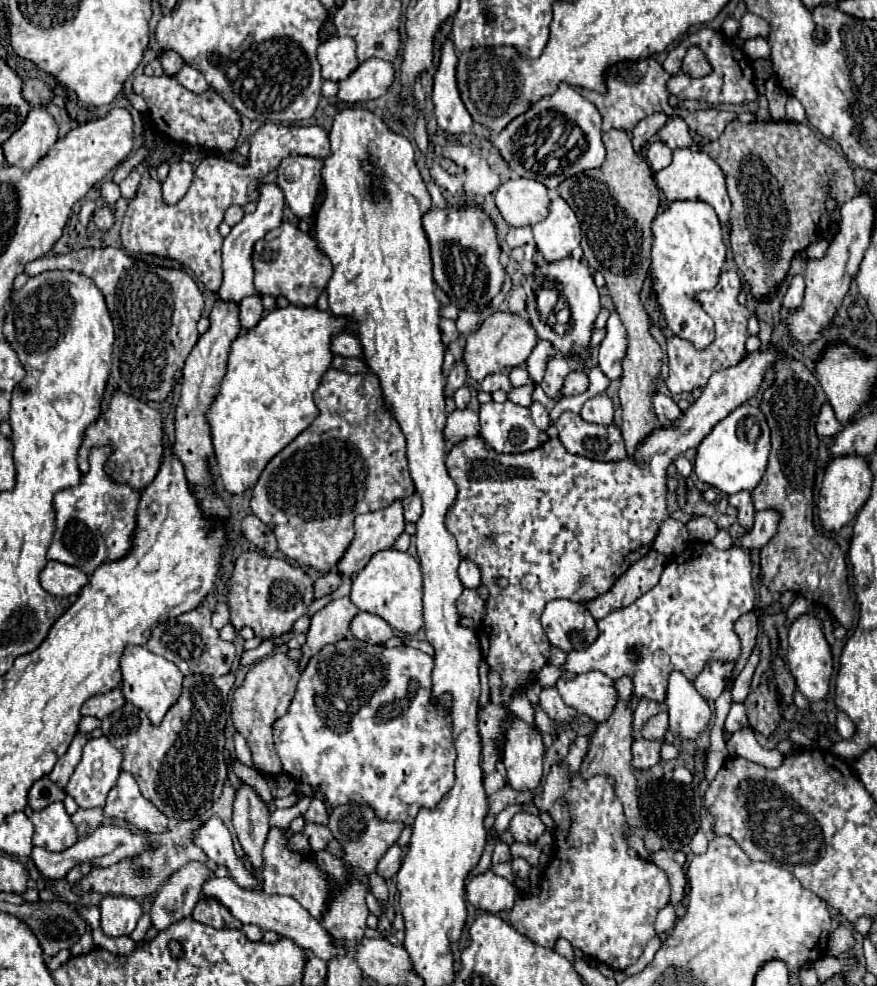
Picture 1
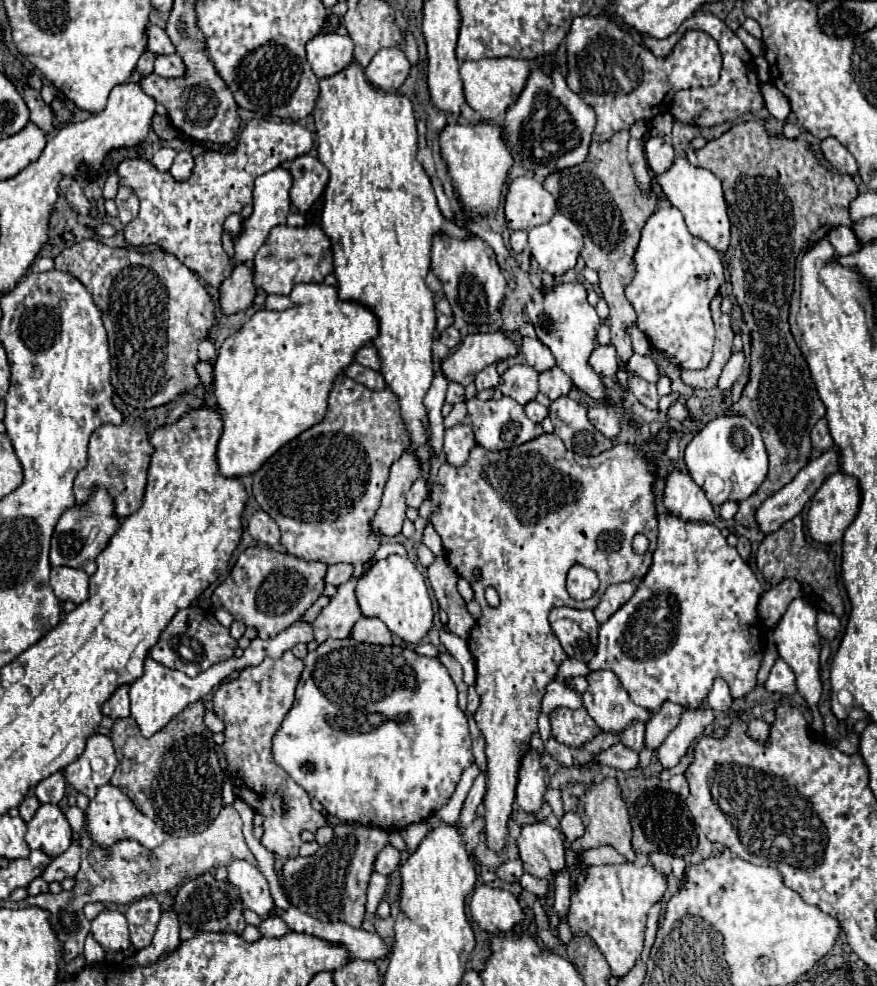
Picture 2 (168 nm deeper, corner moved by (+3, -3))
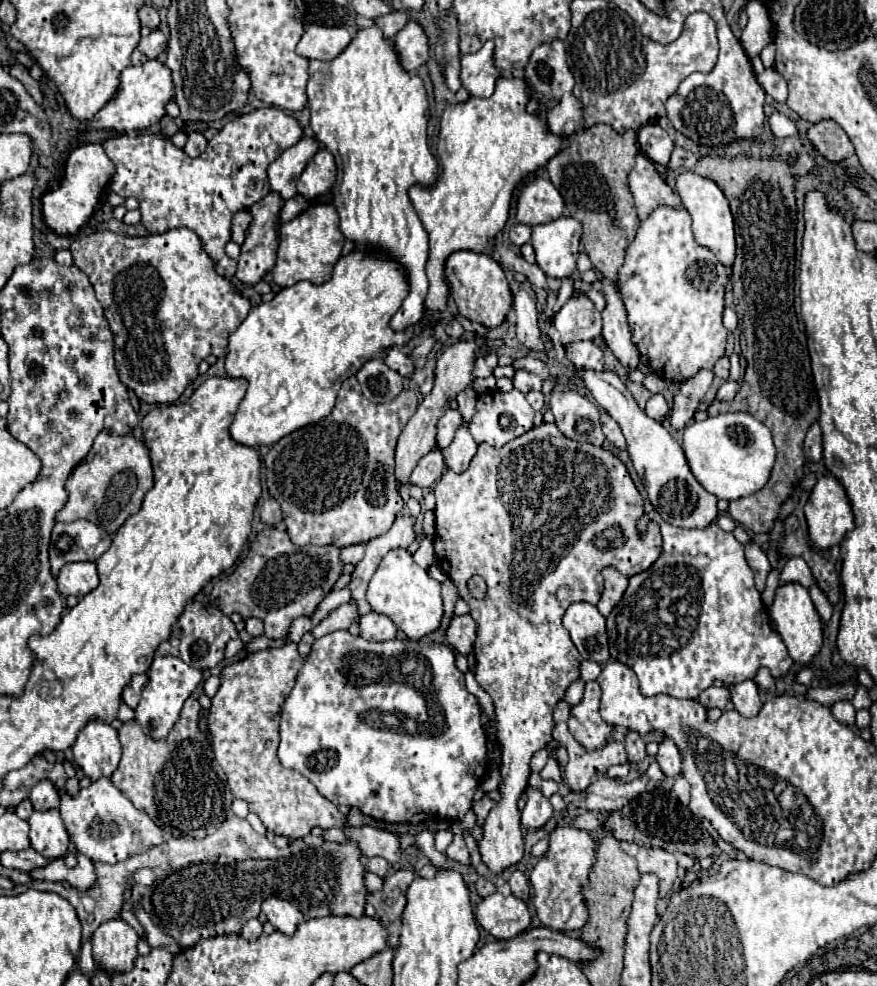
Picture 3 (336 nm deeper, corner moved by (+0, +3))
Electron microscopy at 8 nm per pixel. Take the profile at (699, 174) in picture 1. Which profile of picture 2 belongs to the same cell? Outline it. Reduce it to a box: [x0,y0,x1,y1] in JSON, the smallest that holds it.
[658,158,730,252]

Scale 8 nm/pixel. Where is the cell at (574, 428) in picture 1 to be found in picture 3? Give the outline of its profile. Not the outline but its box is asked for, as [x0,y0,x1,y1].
[549,390,605,446]

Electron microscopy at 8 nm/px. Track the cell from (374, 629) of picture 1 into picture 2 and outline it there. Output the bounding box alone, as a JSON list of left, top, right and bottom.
[350,616,392,644]

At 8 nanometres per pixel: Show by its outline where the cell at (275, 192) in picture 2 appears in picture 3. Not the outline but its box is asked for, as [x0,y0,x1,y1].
[269,136,321,200]

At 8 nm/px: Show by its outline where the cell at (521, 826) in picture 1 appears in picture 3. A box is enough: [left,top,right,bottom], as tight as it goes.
[529,826,597,934]

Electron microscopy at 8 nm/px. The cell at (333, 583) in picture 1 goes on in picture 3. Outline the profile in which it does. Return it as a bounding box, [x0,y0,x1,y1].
[341,544,365,564]

